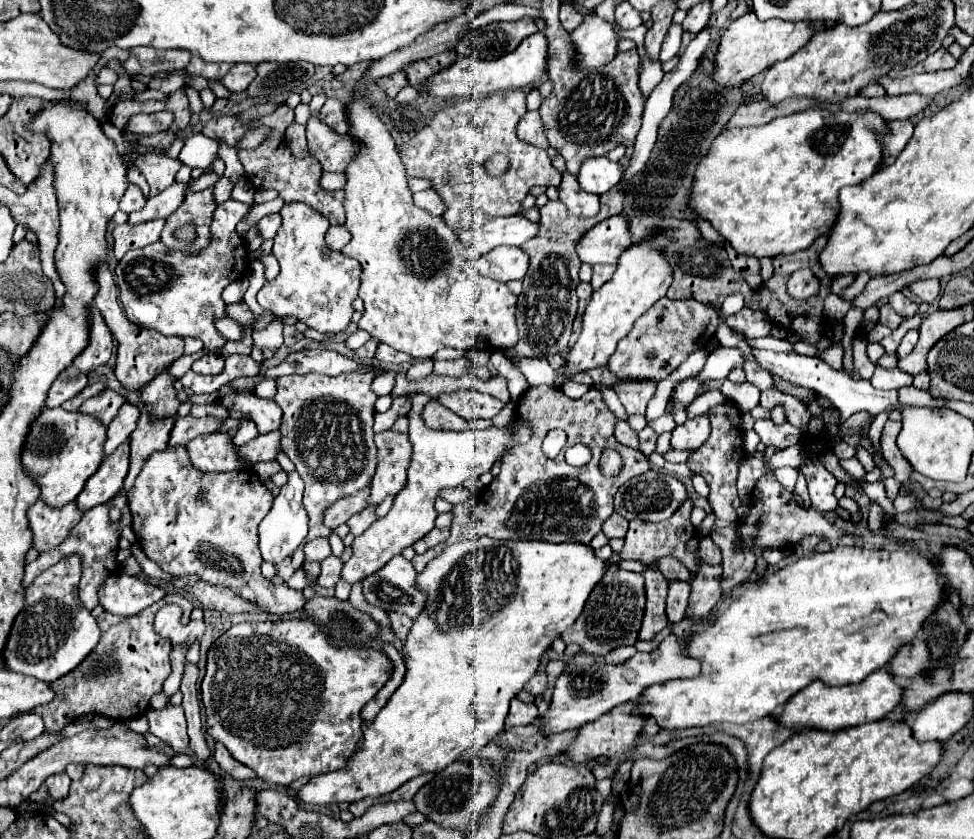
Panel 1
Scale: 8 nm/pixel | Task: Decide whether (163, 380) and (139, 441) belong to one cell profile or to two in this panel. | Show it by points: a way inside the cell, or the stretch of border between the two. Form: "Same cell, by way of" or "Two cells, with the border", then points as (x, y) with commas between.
Two cells, with the border (141, 389), (142, 401), (144, 401), (144, 403), (148, 406), (148, 411), (153, 415), (154, 419), (176, 416)

